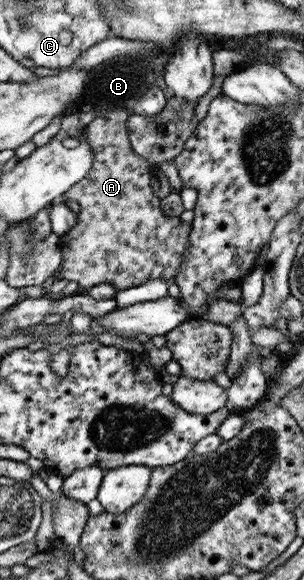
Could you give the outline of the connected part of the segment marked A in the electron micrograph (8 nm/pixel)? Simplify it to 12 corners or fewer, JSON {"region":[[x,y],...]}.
{"region":[[129,110],[85,128],[88,175],[57,279],[118,291],[180,273],[166,217]]}

